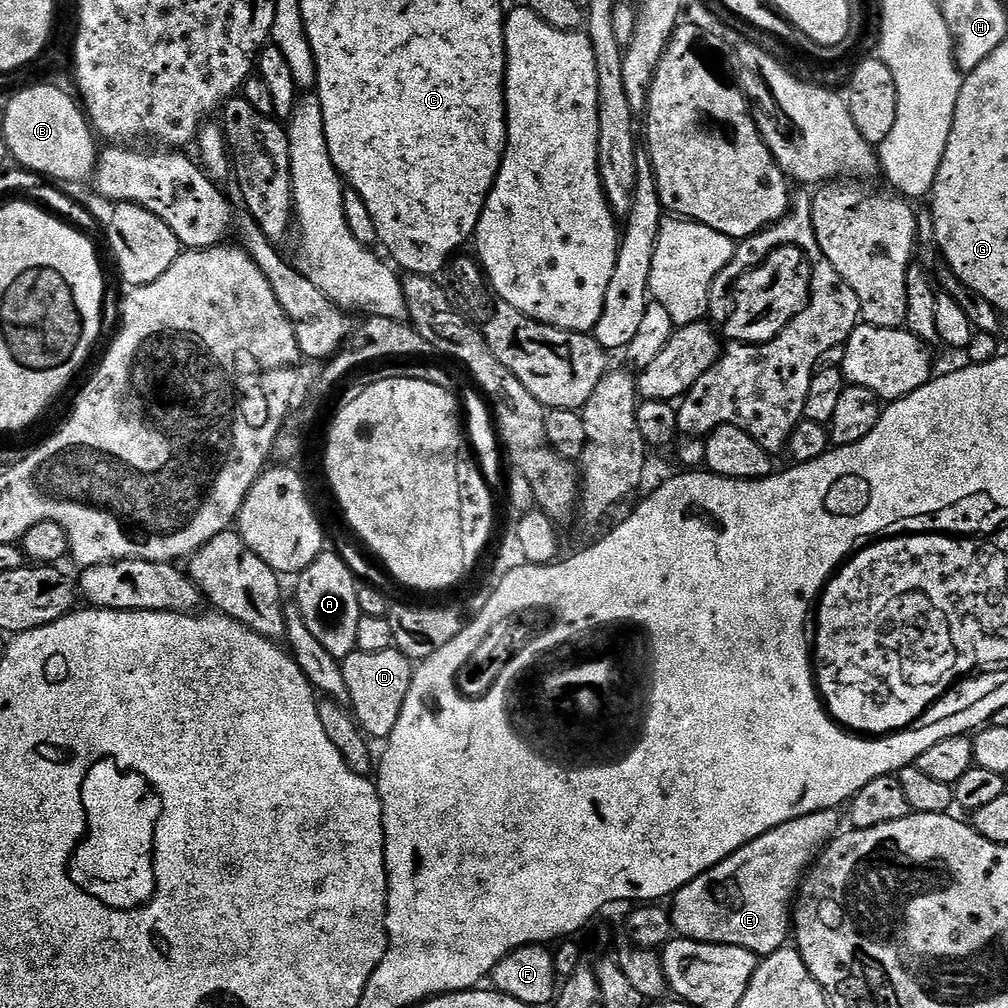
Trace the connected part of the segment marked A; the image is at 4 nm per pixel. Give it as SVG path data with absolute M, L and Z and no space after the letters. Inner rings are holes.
M331 550L321 552L305 572L299 573L296 584L294 604L301 612L307 629L329 651L334 658L343 661L351 652L356 651L358 642L358 624L360 622L360 603L358 590L360 584L348 564Z

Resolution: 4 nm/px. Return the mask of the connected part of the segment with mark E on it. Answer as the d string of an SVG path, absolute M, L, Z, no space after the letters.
M827 808L794 818L682 886L670 904L675 935L685 940L738 946L760 958L785 947L794 928L794 901L800 885L817 856L840 835L840 814L835 808Z

